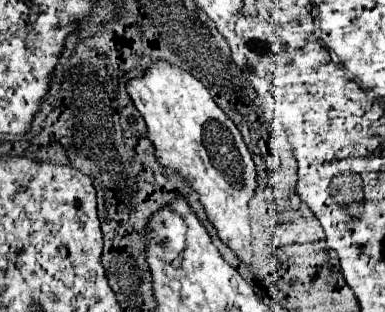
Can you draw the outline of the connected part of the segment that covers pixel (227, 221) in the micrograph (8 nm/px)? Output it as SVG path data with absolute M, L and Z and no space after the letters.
M164 60L152 62L142 76L126 84L126 90L146 120L148 138L152 138L156 146L160 164L174 168L180 176L190 180L222 242L250 266L252 230L248 200L254 196L256 188L256 168L234 122L218 108L198 78Z

